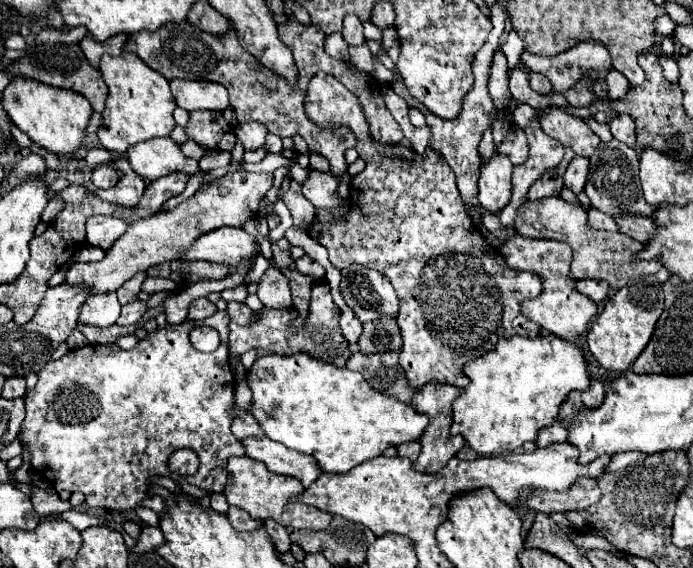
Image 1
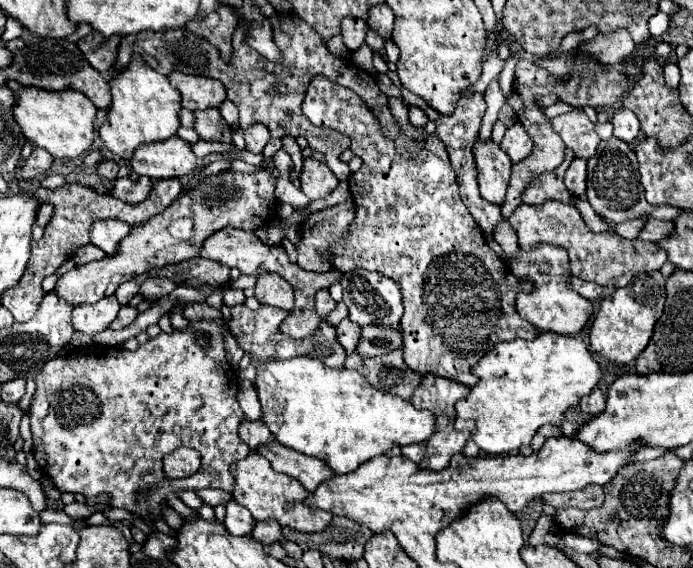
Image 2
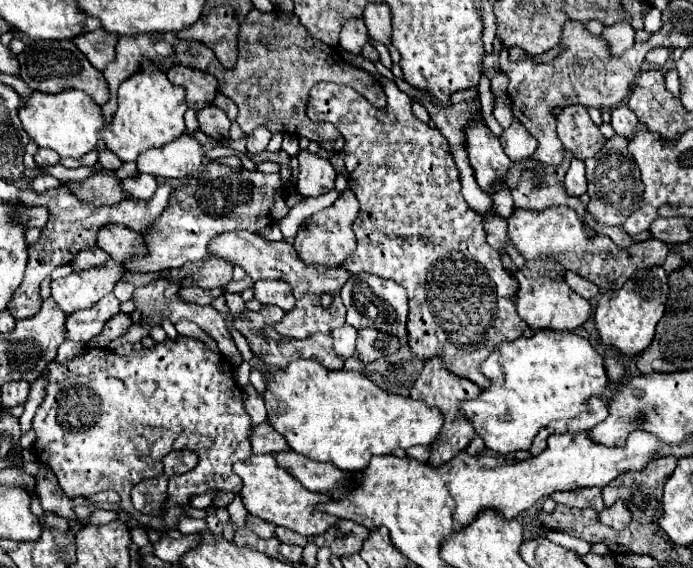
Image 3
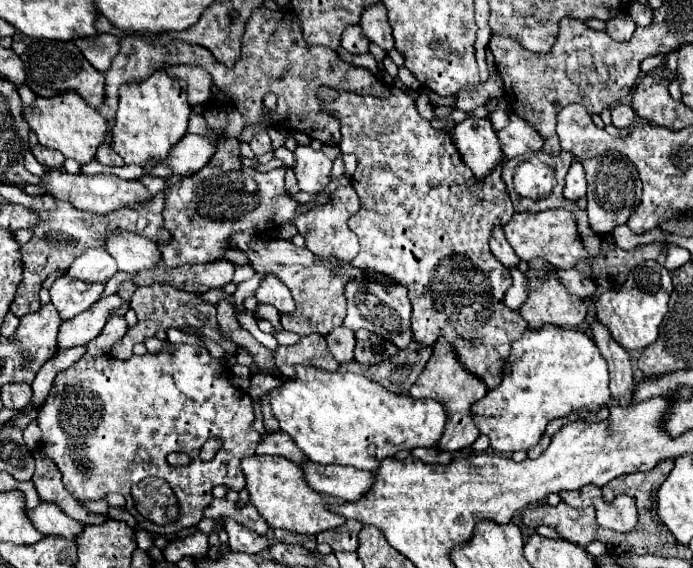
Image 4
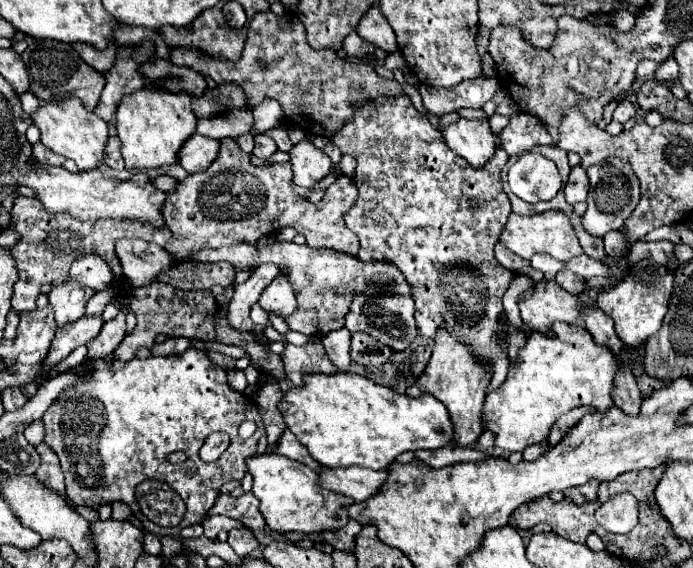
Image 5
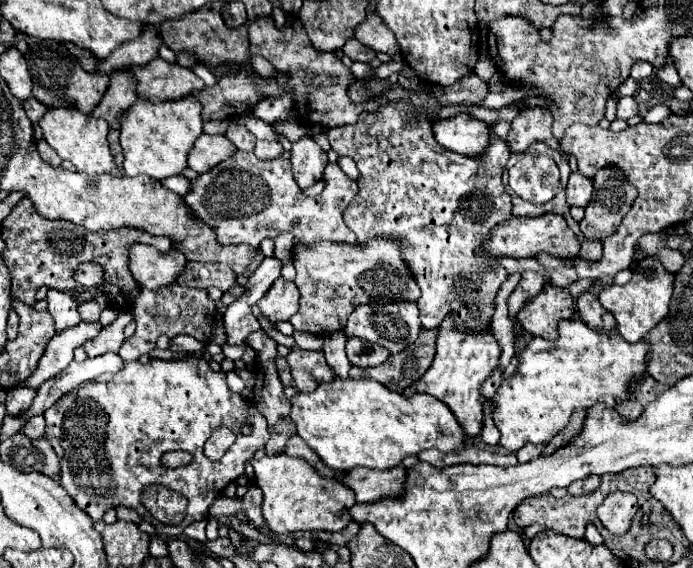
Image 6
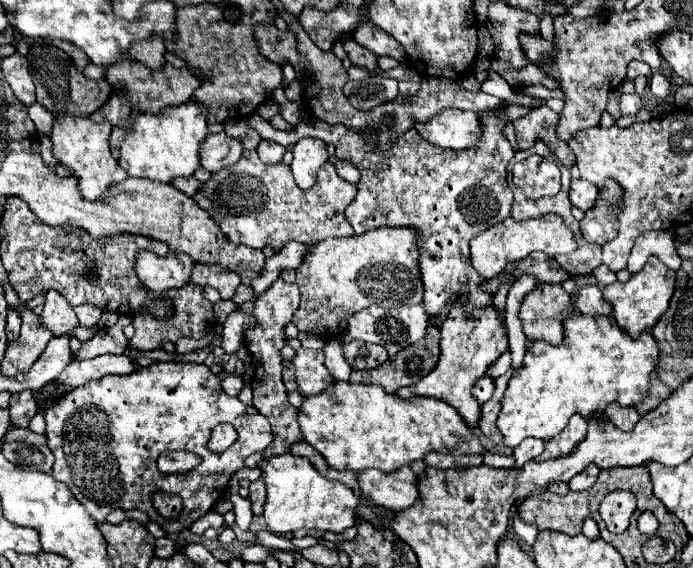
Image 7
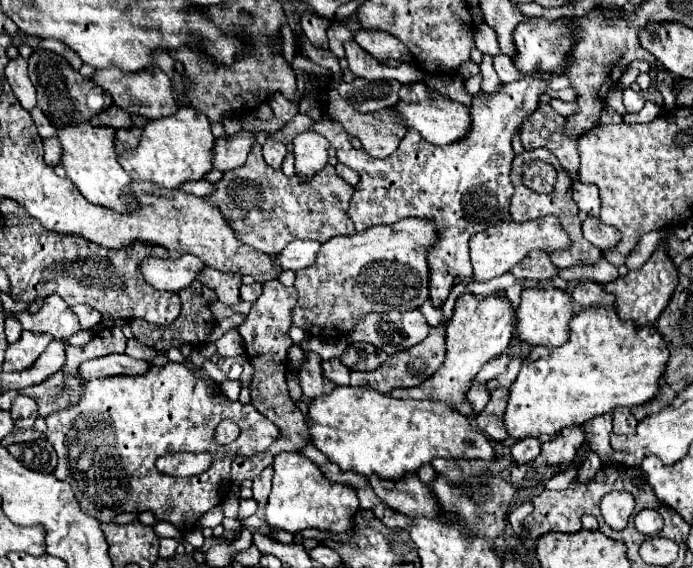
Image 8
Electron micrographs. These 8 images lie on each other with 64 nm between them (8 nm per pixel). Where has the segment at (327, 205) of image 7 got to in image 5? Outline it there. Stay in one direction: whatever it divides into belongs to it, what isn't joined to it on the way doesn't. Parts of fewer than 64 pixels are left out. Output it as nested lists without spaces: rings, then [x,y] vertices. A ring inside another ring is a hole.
[[[224,138],[222,152],[212,164],[212,168],[206,168],[200,174],[188,176],[186,180],[178,184],[174,194],[168,194],[168,208],[164,210],[164,216],[168,220],[172,238],[168,240],[166,250],[178,260],[190,260],[192,252],[198,252],[200,248],[222,248],[222,246],[236,246],[236,244],[256,246],[262,236],[270,236],[290,226],[306,238],[308,246],[326,246],[326,248],[336,248],[342,252],[356,254],[358,252],[356,234],[346,228],[342,218],[344,212],[348,212],[348,208],[356,202],[356,196],[358,196],[358,188],[354,180],[348,176],[338,176],[324,192],[324,198],[312,204],[294,192],[290,162],[284,162],[284,164],[266,162],[262,166],[254,166],[252,156],[242,152],[234,138]]]

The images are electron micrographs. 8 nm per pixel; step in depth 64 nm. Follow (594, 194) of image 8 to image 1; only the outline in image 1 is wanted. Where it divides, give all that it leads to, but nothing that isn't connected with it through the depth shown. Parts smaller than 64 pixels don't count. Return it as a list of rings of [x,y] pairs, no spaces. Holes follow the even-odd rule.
[[[574,156],[574,160],[570,162],[570,166],[564,174],[564,186],[568,190],[572,190],[574,194],[580,194],[586,184],[586,174],[588,174],[588,158]]]

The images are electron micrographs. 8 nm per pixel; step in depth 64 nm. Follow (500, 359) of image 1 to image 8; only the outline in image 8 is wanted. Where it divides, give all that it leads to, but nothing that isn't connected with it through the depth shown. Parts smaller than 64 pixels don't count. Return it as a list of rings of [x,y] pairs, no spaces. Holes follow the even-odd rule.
[[[586,306],[572,318],[570,340],[564,346],[536,346],[522,362],[504,414],[510,438],[558,434],[562,428],[584,424],[614,408],[652,400],[668,358],[668,344],[656,326],[636,328],[636,322],[620,320],[614,306]]]

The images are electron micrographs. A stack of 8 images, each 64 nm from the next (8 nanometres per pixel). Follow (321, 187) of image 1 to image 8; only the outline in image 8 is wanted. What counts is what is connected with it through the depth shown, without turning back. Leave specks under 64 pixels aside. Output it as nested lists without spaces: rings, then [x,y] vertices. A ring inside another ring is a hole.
[[[306,130],[292,140],[292,146],[294,146],[294,156],[296,156],[298,176],[310,178],[312,174],[320,172],[324,164],[328,164],[330,142],[322,134],[314,130]]]

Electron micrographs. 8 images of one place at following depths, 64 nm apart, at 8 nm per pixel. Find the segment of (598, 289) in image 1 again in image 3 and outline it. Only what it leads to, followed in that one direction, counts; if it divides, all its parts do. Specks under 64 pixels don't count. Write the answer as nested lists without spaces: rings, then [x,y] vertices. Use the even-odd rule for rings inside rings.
[[[564,272],[564,280],[566,280],[566,284],[576,292],[576,294],[580,294],[582,298],[586,298],[586,300],[590,300],[590,298],[594,298],[600,290],[598,290],[598,286],[596,284],[592,284],[592,282],[588,282],[586,278],[582,278],[580,274],[576,274],[576,272]]]

